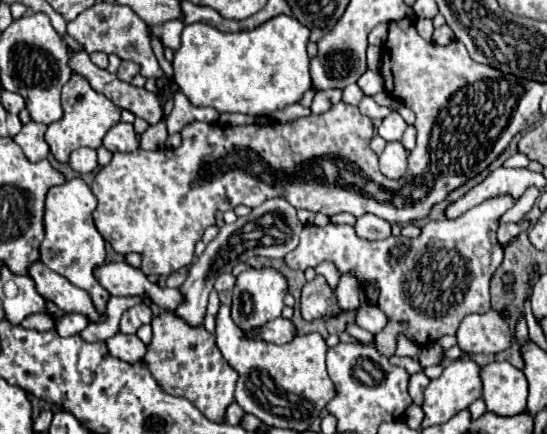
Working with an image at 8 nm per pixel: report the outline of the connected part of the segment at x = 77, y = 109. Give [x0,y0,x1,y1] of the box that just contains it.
[46,74,120,162]

